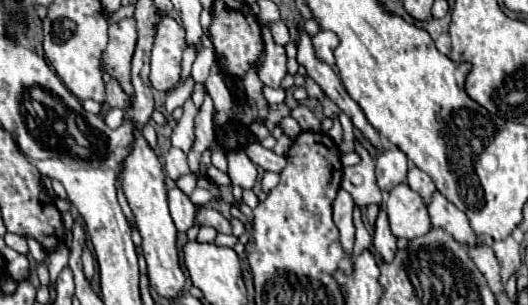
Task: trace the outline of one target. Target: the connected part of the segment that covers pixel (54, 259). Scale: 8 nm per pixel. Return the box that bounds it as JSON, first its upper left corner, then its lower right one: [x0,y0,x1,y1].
[48,245,69,289]

